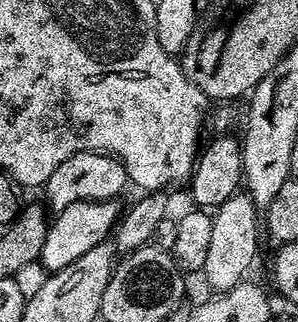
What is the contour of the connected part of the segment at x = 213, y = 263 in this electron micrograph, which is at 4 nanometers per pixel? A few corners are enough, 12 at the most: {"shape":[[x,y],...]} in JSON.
{"shape":[[247,193],[212,212],[203,276],[214,292],[235,289],[263,239]]}

